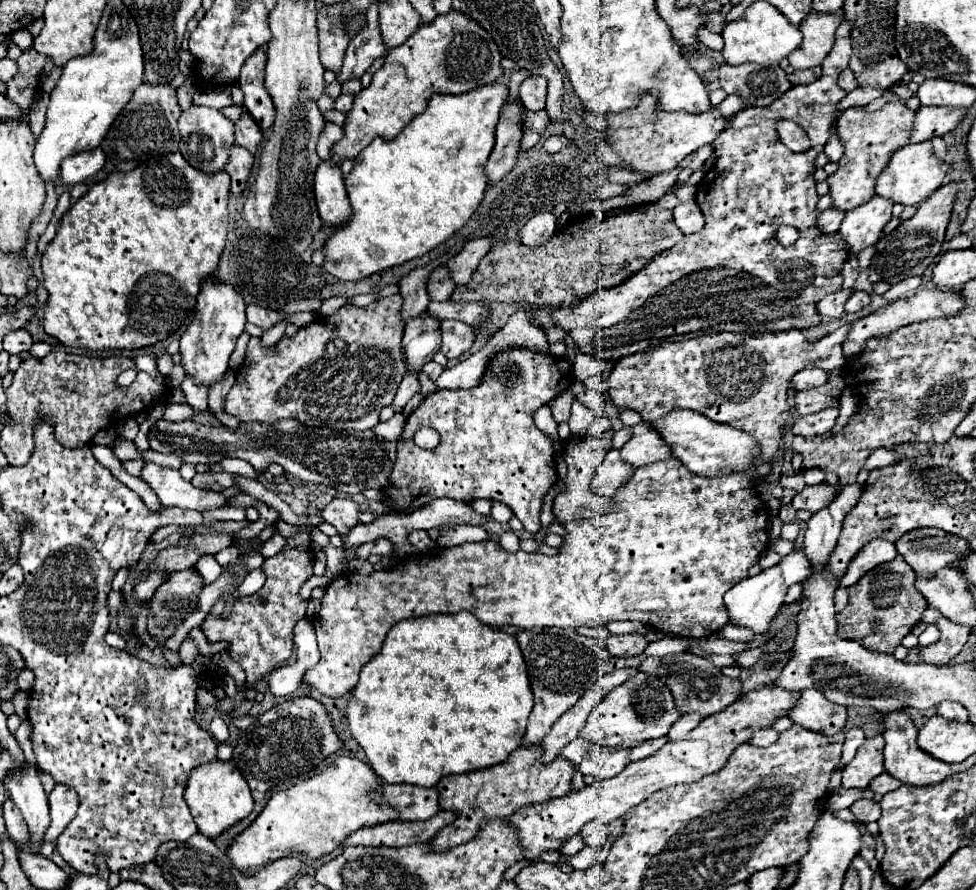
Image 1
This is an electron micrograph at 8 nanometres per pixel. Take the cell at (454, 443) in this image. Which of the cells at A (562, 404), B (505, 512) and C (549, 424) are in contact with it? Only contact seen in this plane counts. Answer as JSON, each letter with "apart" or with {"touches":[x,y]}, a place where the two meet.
{"A":{"touches":[559,394]},"B":{"touches":[505,504]},"C":{"touches":[543,431]}}

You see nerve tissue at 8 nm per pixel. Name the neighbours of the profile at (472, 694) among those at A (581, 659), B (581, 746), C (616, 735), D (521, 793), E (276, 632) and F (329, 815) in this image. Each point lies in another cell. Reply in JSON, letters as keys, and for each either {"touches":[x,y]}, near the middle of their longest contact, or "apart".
{"A":{"touches":[529,686]},"B":"apart","C":"apart","D":{"touches":[479,769]},"E":"apart","F":{"touches":[373,771]}}

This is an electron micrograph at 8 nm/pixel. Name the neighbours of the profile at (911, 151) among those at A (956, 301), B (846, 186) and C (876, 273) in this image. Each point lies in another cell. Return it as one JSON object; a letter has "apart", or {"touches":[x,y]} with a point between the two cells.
{"A":"apart","B":{"touches":[886,164]},"C":{"touches":[930,195]}}

